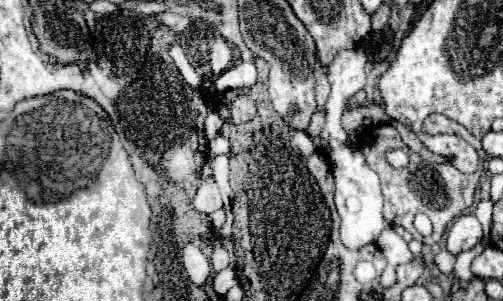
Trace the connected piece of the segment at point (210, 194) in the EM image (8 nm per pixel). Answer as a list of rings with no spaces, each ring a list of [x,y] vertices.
[[[206,180],[200,184],[196,196],[194,196],[194,208],[198,212],[204,212],[204,214],[212,214],[216,210],[220,210],[223,207],[222,198],[220,198],[220,192],[218,192],[218,186],[214,180]]]

